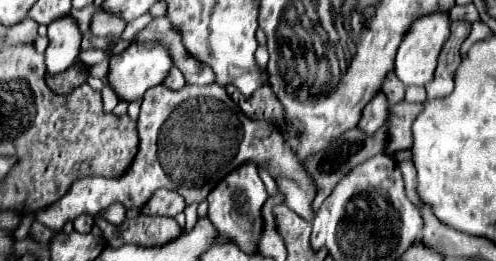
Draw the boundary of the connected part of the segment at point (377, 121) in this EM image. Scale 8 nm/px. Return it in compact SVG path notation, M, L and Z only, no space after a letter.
M377 92L377 96L373 96L373 100L369 100L369 104L363 108L357 128L373 136L383 126L385 118L387 118L387 100L385 96L381 96L381 92Z

